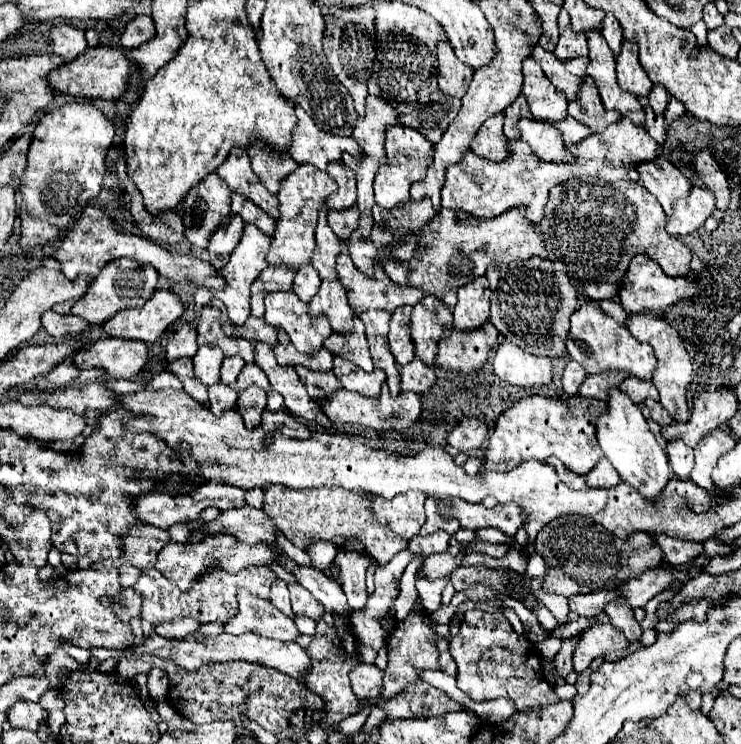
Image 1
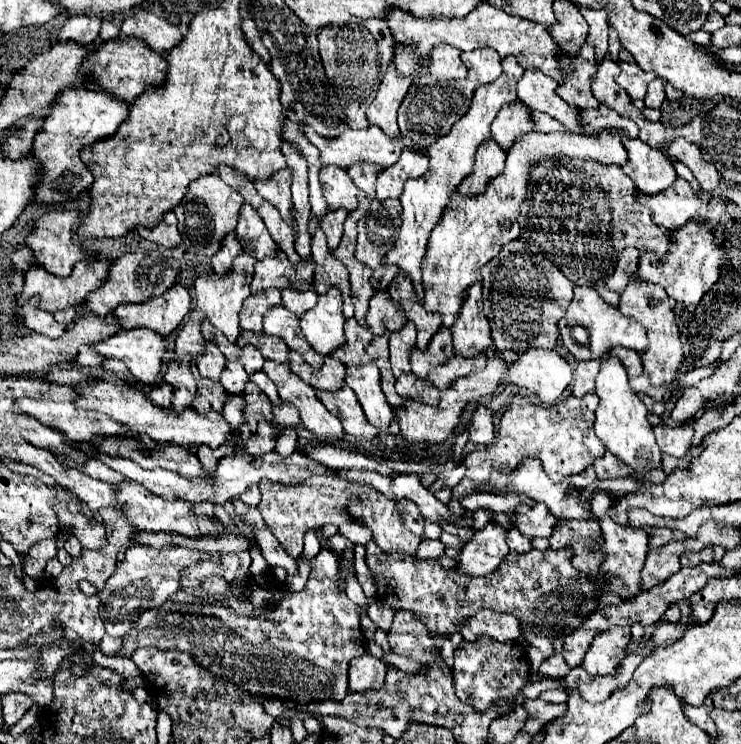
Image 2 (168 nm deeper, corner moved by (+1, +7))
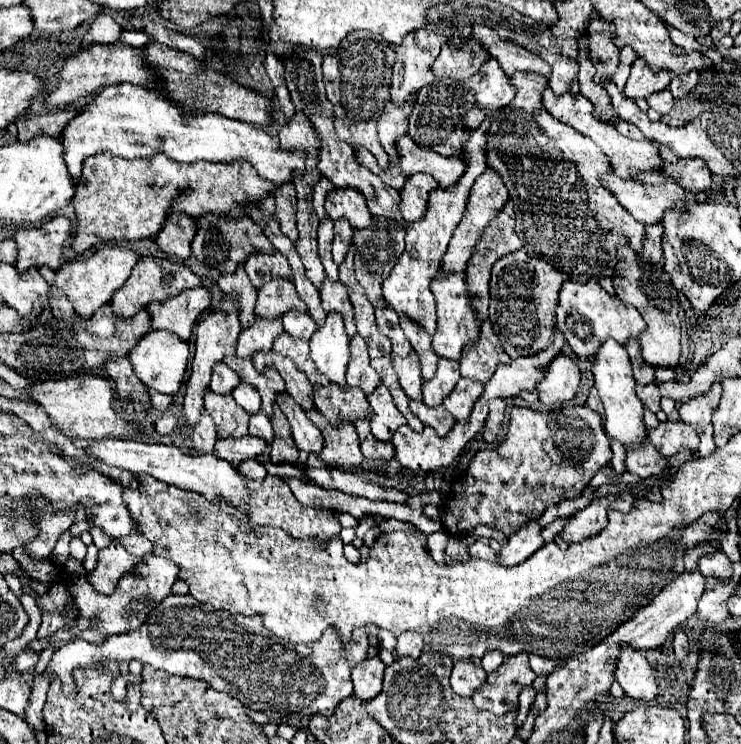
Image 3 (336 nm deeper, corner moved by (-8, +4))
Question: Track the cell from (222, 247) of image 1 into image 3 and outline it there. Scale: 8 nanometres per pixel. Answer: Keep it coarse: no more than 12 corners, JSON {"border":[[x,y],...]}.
{"border":[[243,269],[221,275],[217,287],[239,303],[239,323],[255,323],[257,289]]}

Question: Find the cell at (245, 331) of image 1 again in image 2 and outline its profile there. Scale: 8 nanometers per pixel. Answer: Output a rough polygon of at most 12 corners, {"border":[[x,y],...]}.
{"border":[[242,332],[236,344],[254,344],[264,358],[288,364],[286,342],[264,332]]}

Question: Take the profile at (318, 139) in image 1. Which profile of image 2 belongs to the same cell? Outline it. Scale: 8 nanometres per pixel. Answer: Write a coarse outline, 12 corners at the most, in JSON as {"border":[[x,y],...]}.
{"border":[[310,124],[302,134],[320,150],[322,166],[398,162],[412,140],[380,128],[346,130],[324,138]]}

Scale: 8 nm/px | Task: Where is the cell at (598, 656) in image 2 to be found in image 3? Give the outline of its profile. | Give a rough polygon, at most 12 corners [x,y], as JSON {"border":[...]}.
{"border":[[623,647],[615,669],[627,697],[651,703],[659,695],[655,669]]}

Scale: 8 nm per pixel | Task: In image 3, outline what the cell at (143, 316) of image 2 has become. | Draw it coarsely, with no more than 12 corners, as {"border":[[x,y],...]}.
{"border":[[205,287],[151,303],[153,329],[191,337],[201,313],[211,307]]}

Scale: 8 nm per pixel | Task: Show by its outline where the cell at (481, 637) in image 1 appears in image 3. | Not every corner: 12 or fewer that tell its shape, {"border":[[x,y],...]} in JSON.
{"border":[[527,653],[507,657],[473,693],[477,709],[517,711],[537,675]]}

